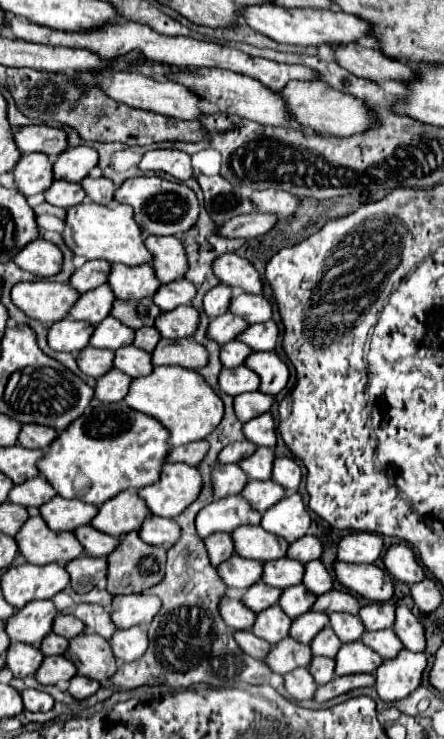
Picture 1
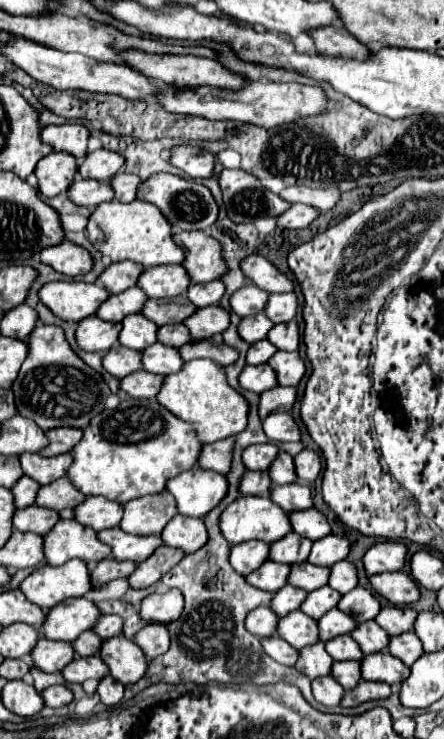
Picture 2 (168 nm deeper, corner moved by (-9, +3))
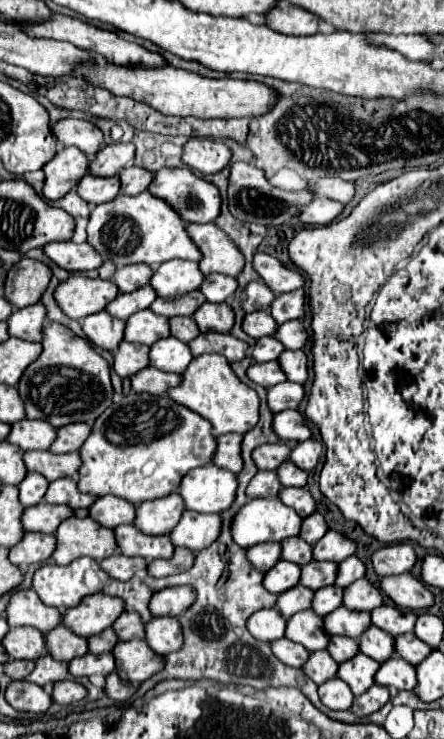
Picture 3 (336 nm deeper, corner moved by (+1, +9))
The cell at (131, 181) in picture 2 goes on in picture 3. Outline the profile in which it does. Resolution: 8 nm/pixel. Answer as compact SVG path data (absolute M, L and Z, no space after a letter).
M126 167L122 173L120 173L120 181L122 181L122 193L126 195L138 195L138 193L144 193L148 189L148 185L152 183L154 179L154 173L148 171L148 169L142 169L142 167Z

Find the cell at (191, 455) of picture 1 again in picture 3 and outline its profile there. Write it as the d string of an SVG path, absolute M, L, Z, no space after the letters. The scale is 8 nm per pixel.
M226 433L218 437L218 453L214 453L214 463L238 475L244 467L240 445L242 445L242 435L238 433Z

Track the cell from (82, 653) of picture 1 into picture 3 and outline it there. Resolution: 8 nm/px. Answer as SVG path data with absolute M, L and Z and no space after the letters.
M134 639L134 641L120 641L114 647L116 657L116 671L124 681L130 683L142 683L150 679L154 673L162 671L166 661L164 657L156 655L146 641Z

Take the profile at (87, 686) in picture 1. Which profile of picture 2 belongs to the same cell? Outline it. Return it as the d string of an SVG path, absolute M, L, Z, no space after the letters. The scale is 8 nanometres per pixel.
M104 675L100 679L100 683L98 683L98 689L96 689L96 695L98 695L98 699L104 705L116 705L116 703L120 703L122 693L124 693L124 685L120 681L112 679L110 675Z

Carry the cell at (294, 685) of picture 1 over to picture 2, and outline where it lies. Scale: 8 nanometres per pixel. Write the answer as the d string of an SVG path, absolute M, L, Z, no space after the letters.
M326 675L326 677L312 679L312 693L314 693L314 699L318 703L332 707L332 705L338 705L340 703L344 689L330 675Z

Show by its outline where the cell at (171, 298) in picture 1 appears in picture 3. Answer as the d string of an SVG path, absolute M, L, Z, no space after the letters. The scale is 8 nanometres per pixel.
M212 273L206 277L206 281L202 283L202 293L210 303L224 303L228 301L238 289L238 281L236 277L228 277L222 273Z

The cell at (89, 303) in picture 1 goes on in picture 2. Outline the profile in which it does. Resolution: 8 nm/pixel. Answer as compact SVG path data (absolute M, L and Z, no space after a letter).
M128 287L122 293L110 295L96 311L96 315L104 321L122 321L124 315L130 313L138 313L140 307L144 305L148 297L144 295L144 291L140 291L140 287Z

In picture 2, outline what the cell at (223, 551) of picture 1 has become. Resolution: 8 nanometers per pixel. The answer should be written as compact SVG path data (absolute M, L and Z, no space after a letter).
M244 541L232 545L230 549L230 565L240 575L248 575L260 567L268 559L268 543L264 541Z

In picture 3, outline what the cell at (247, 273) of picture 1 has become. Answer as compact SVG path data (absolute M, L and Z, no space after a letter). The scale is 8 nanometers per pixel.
M256 253L254 269L276 295L304 287L304 277L296 269L284 267L276 257L270 257L266 253Z

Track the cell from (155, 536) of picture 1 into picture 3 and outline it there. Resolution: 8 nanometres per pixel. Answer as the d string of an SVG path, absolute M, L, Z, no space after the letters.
M188 511L182 515L182 521L170 533L170 539L176 547L186 547L194 553L210 547L222 529L220 515L202 515L196 511Z

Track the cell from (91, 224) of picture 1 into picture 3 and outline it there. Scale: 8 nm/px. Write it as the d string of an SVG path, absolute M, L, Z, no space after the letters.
M148 191L140 195L118 195L110 203L96 205L90 213L88 243L106 261L114 261L118 267L132 263L146 263L150 267L158 267L170 259L202 259L202 253L188 235L182 217L172 209L168 201L154 197Z

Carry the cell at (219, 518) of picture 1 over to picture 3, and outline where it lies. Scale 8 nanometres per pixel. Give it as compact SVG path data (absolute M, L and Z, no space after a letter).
M252 499L234 519L234 541L242 547L252 547L266 541L284 541L296 537L302 527L302 517L278 499Z

